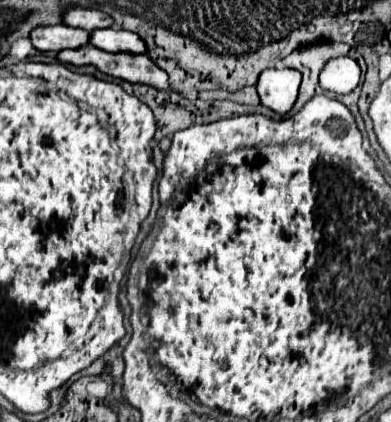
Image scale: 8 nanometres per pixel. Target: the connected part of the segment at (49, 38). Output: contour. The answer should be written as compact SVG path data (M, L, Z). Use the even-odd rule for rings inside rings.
M65 23L59 25L45 25L35 27L31 31L31 43L39 51L63 51L63 49L77 49L87 45L89 33L69 27Z

